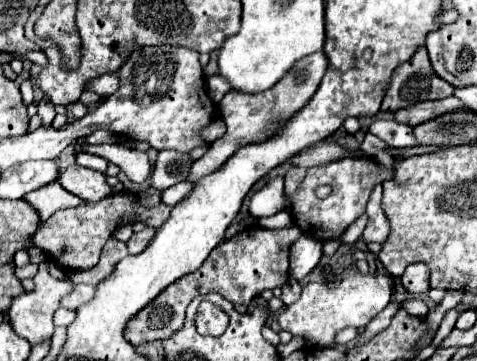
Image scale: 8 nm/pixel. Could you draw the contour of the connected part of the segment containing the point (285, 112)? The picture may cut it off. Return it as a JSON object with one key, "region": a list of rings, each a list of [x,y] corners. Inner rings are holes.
{"region":[[[315,52],[311,56],[305,56],[305,60],[299,60],[293,66],[293,72],[289,72],[289,76],[285,76],[285,80],[281,80],[281,84],[275,84],[273,88],[269,88],[269,92],[259,92],[257,96],[245,96],[245,94],[239,94],[233,90],[227,92],[219,104],[221,118],[227,124],[227,132],[223,138],[215,140],[209,146],[209,150],[205,152],[203,158],[193,162],[187,181],[195,182],[201,176],[217,170],[231,156],[233,150],[237,150],[245,144],[251,144],[251,142],[261,142],[265,136],[273,136],[273,132],[277,132],[277,128],[287,120],[287,116],[291,116],[293,112],[297,112],[297,108],[307,104],[307,100],[317,90],[325,70],[327,70],[325,52]]]}

